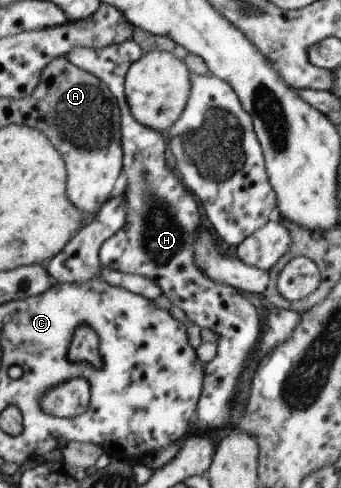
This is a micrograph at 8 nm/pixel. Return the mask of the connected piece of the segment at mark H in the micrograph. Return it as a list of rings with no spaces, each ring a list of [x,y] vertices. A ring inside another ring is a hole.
[[[126,40],[125,43],[113,44],[100,50],[74,48],[72,52],[65,56],[66,60],[70,61],[70,64],[73,64],[76,68],[84,69],[101,82],[104,82],[112,90],[113,96],[117,97],[120,105],[121,148],[126,154],[126,160],[124,160],[125,171],[122,172],[124,178],[122,185],[123,195],[124,200],[126,200],[126,212],[124,212],[126,214],[126,224],[102,243],[97,252],[97,259],[100,266],[104,266],[104,268],[112,268],[112,270],[118,270],[118,272],[136,274],[152,280],[162,290],[162,295],[166,296],[174,306],[178,306],[184,312],[184,316],[188,318],[190,323],[197,324],[201,329],[211,330],[217,336],[214,358],[206,364],[205,388],[198,403],[198,420],[194,420],[194,426],[196,431],[219,431],[221,434],[225,431],[225,426],[230,420],[234,398],[240,392],[238,382],[240,382],[242,370],[247,366],[252,355],[255,354],[261,330],[260,320],[258,320],[256,309],[242,293],[232,288],[232,286],[224,286],[224,284],[216,284],[216,282],[208,280],[192,262],[192,242],[196,238],[194,228],[202,226],[198,206],[192,199],[191,193],[166,168],[166,162],[164,161],[166,142],[164,142],[162,134],[154,132],[151,128],[142,126],[137,120],[134,120],[126,104],[123,91],[125,74],[130,68],[130,64],[136,62],[142,55],[143,52],[138,47],[138,44],[134,43],[133,40]]]

